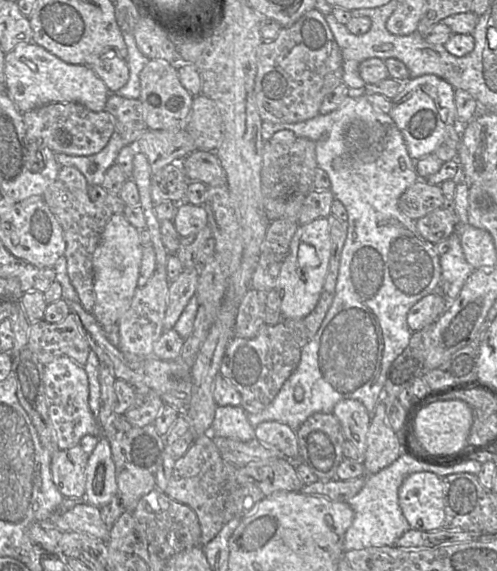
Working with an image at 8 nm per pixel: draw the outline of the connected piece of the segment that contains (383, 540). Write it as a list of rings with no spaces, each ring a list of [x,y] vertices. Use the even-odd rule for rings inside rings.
[[[408,449],[387,467],[373,475],[368,475],[362,490],[347,501],[354,512],[354,517],[351,526],[345,533],[344,553],[370,547],[394,546],[404,533],[411,530],[399,505],[399,488],[409,475],[420,471],[429,471],[440,477],[446,477],[455,473],[477,475],[481,467],[481,462],[470,459],[452,467],[444,467],[424,459],[412,449]]]

